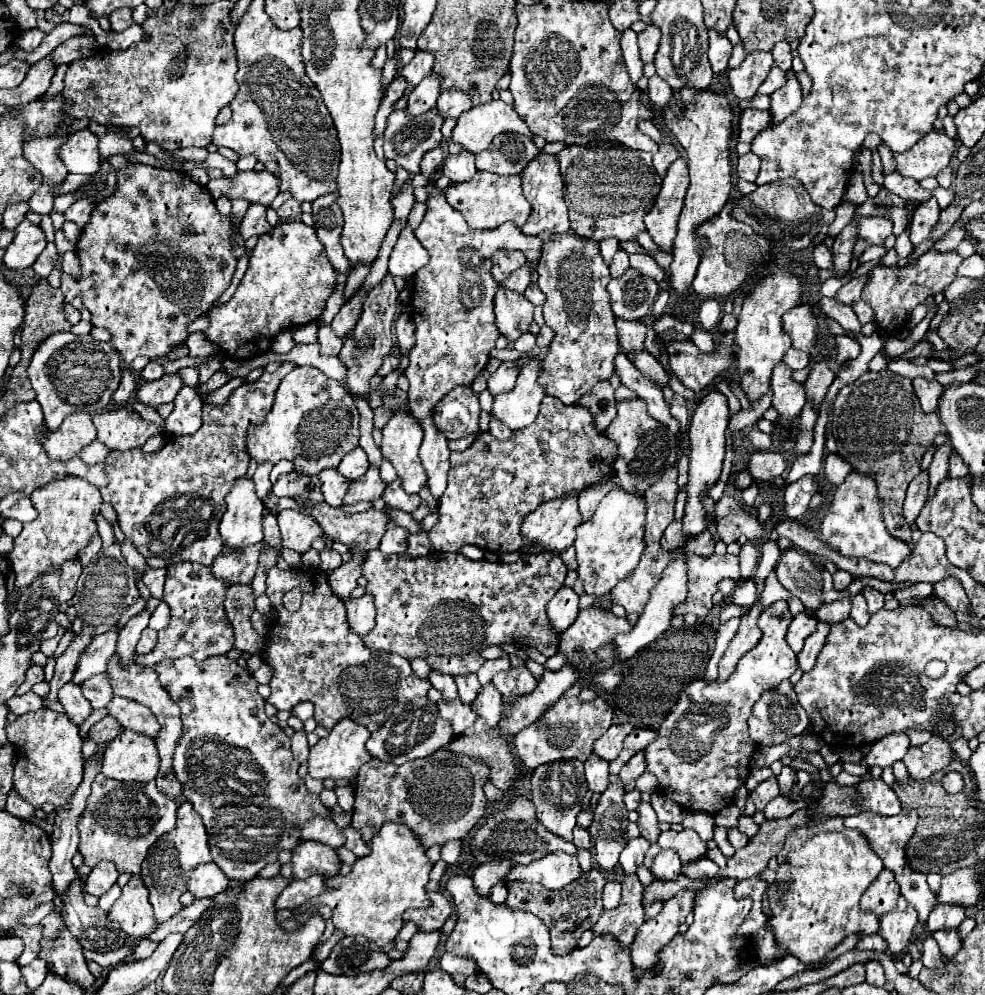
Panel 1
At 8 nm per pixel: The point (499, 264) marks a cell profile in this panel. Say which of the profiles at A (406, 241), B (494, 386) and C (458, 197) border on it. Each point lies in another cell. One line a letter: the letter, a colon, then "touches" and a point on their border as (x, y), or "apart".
A: apart
B: apart
C: apart

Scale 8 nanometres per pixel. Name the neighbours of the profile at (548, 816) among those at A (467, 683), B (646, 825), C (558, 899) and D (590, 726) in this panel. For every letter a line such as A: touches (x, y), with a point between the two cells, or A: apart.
A: apart
B: apart
C: apart
D: touches (558, 759)

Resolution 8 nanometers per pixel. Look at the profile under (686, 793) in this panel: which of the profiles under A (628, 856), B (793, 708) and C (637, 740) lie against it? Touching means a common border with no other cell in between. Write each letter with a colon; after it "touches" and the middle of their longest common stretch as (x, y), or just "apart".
A: apart
B: touches (754, 705)
C: touches (653, 740)

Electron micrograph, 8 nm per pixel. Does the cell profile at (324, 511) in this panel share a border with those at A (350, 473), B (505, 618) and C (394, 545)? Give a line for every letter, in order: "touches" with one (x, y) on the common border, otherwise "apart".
A: apart
B: touches (371, 550)
C: touches (382, 535)

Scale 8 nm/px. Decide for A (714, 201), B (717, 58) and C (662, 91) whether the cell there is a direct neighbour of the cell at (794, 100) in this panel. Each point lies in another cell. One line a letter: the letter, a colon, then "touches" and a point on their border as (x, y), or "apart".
A: apart
B: apart
C: apart

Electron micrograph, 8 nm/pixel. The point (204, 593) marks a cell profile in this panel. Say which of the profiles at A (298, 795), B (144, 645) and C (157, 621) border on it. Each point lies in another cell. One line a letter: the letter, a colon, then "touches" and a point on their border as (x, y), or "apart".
A: touches (189, 655)
B: touches (153, 648)
C: touches (170, 614)

